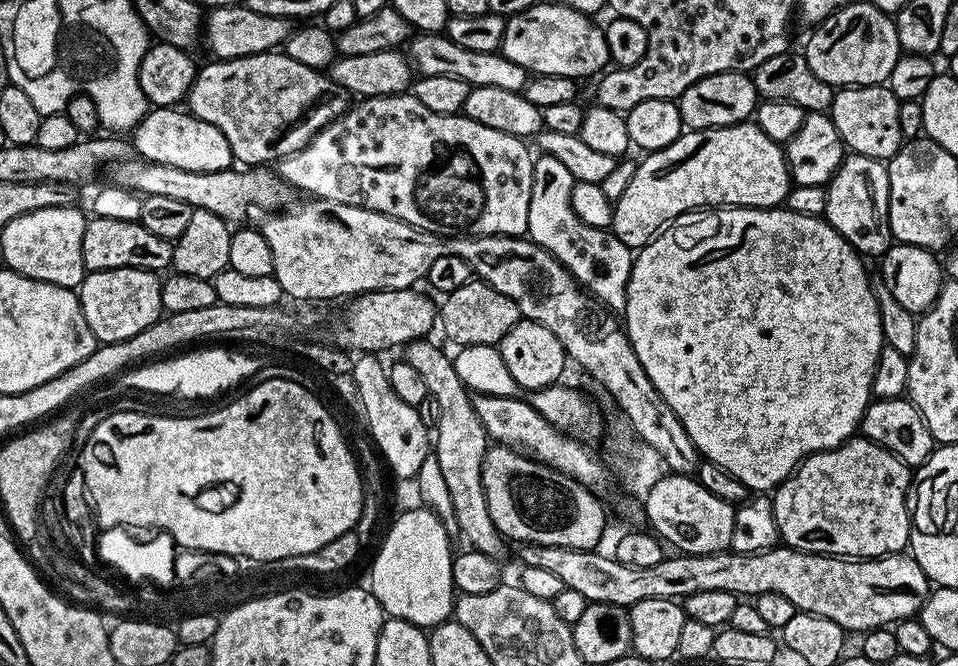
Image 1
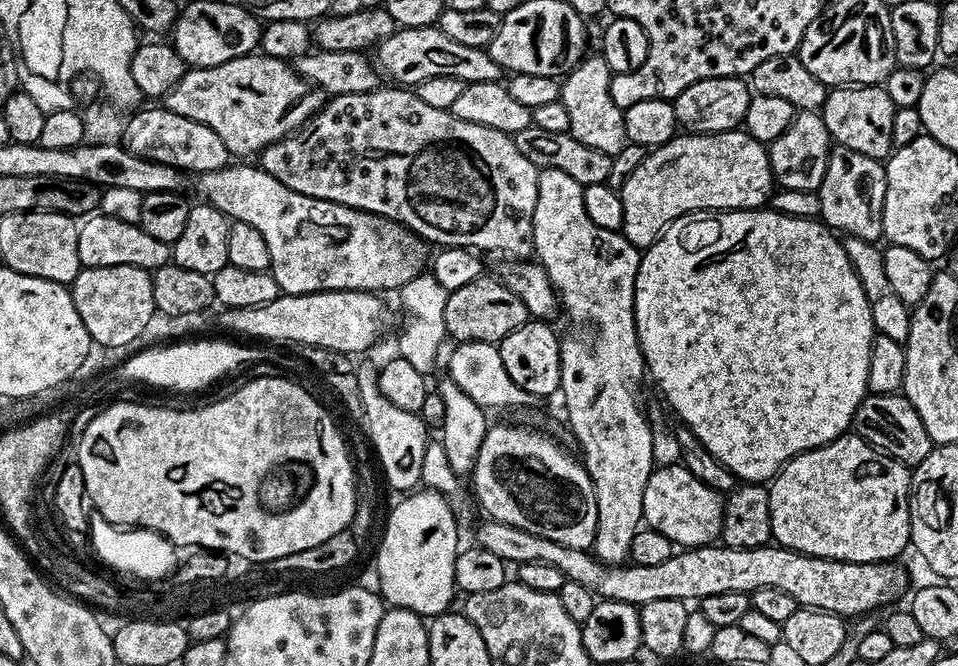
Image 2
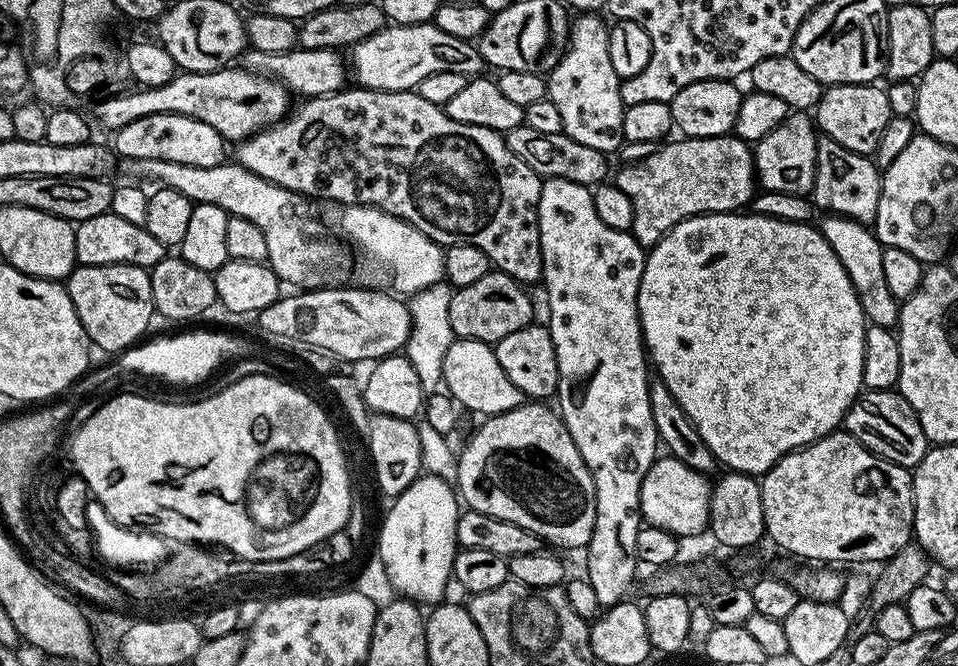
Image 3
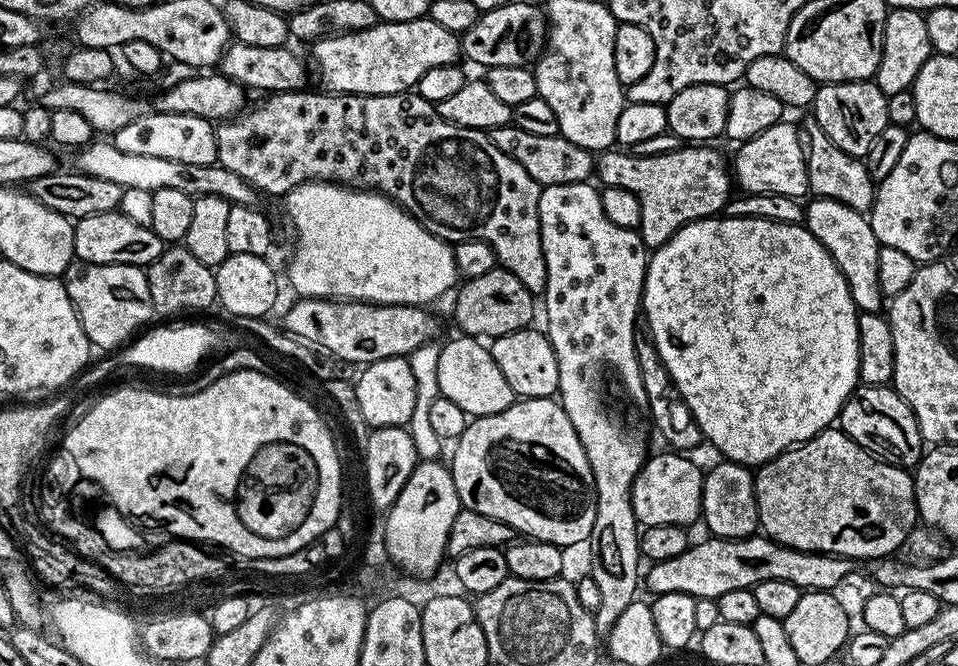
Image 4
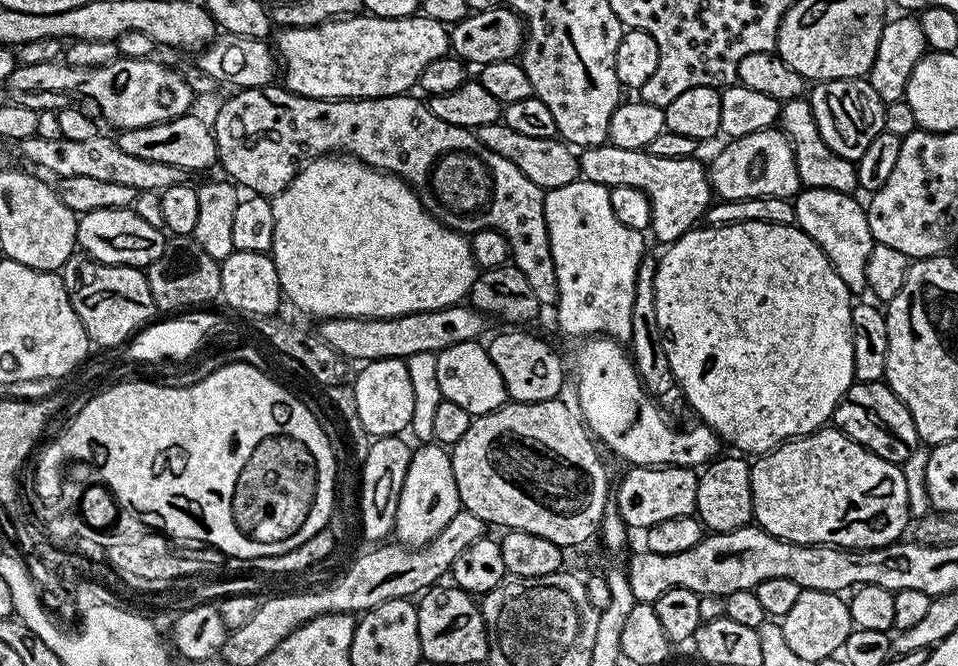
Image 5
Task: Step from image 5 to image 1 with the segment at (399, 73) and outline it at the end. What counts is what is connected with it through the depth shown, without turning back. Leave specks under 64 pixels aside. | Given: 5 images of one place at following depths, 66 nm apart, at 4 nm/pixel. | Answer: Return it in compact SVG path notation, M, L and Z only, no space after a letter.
M420 34L411 41L410 59L415 71L420 76L433 76L434 74L446 74L450 78L462 78L470 86L481 88L482 86L498 86L498 90L510 90L511 92L523 92L528 85L530 74L518 62L510 62L504 53L487 52L481 54L478 50L465 50L458 46L446 34Z

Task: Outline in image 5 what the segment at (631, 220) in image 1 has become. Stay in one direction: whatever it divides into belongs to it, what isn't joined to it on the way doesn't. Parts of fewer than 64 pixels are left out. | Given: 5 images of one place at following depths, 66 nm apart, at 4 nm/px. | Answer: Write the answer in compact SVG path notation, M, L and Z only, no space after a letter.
M610 142L597 148L586 148L579 153L581 177L590 182L605 184L610 190L614 186L634 186L646 194L652 211L650 236L667 246L685 236L705 219L714 203L712 182L708 179L708 168L691 156L682 158L658 158L638 148L623 148Z

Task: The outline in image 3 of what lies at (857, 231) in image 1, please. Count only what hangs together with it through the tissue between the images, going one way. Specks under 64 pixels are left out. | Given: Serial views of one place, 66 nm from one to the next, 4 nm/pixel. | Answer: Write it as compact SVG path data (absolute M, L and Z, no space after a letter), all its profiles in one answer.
M821 135L816 141L816 177L810 196L815 207L828 208L834 216L845 216L859 224L875 225L878 214L878 198L880 197L881 169L877 168L876 161L871 155L863 152L855 152L838 142L834 142L829 136Z

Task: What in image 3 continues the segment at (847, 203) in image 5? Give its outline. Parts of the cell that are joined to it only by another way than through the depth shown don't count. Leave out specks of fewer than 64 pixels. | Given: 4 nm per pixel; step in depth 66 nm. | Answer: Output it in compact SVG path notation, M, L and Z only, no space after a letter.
M825 215L825 220L818 224L820 233L830 242L830 250L838 254L838 262L846 270L854 290L858 294L858 302L864 311L864 319L874 326L886 326L895 329L900 323L901 301L890 294L890 286L886 283L886 273L882 267L882 254L885 247L881 244L875 231L867 224L859 224L845 216Z

